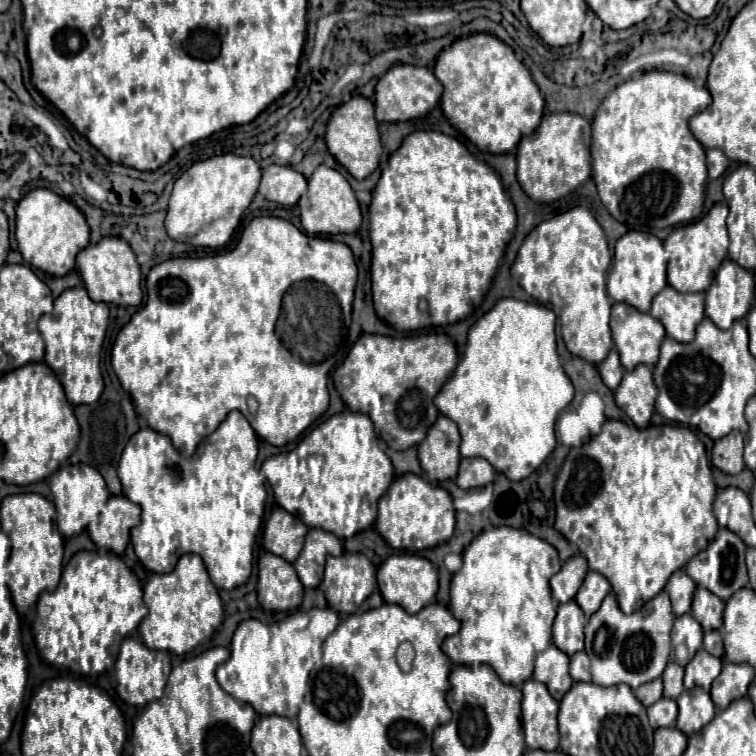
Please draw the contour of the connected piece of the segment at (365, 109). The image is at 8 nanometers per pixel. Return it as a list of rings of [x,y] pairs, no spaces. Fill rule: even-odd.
[[[355,95],[355,97],[351,97],[351,101],[339,105],[331,113],[331,119],[327,123],[325,143],[329,147],[329,153],[355,179],[365,179],[367,175],[371,175],[375,171],[375,167],[379,165],[379,157],[381,157],[381,151],[383,151],[379,127],[377,127],[375,115],[373,115],[373,103],[367,97],[363,97],[363,95]]]

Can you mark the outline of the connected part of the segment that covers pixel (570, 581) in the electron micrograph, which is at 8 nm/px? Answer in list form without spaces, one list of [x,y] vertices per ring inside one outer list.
[[[577,553],[573,557],[569,557],[561,571],[557,575],[551,577],[551,591],[553,591],[553,599],[555,603],[563,603],[563,601],[571,601],[575,597],[575,593],[579,591],[585,575],[589,571],[589,565],[587,565],[587,559]]]

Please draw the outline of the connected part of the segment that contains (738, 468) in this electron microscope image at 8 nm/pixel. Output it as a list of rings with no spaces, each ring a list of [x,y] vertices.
[[[739,431],[729,433],[723,439],[715,441],[713,447],[713,465],[725,473],[741,473],[745,469],[743,463],[743,435]]]

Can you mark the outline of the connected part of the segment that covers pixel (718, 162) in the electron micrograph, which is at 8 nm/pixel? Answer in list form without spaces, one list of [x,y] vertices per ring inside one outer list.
[[[707,149],[707,169],[709,169],[709,177],[717,179],[727,172],[729,167],[729,159],[723,155],[723,151],[719,149]]]

